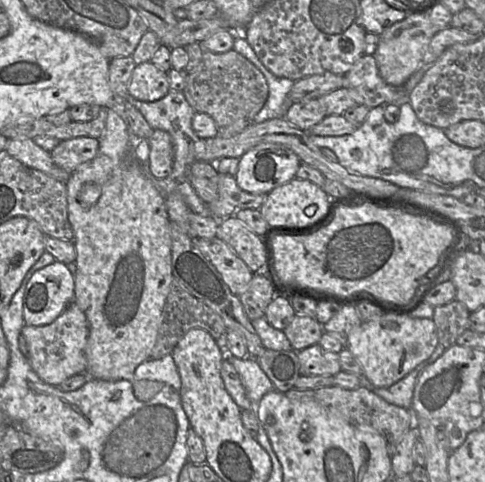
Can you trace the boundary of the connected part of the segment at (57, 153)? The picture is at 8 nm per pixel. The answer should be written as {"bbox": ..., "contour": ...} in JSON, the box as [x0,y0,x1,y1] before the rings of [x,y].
{"bbox":[50,137,99,172],"contour":[[[74,137],[61,140],[50,153],[54,163],[66,170],[72,172],[79,165],[95,157],[99,147],[97,138]]]}

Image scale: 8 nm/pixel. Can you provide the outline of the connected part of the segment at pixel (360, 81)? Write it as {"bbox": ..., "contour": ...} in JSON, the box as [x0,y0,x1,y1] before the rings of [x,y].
{"bbox":[344,55,405,109],"contour":[[[373,55],[360,57],[344,75],[344,87],[354,89],[358,94],[358,104],[370,109],[405,96],[405,84],[392,86],[382,79]]]}

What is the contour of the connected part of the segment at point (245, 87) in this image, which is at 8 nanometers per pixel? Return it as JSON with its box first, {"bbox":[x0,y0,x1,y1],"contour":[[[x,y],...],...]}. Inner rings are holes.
{"bbox":[182,50,269,137],"contour":[[[205,50],[196,69],[188,75],[182,93],[195,112],[213,118],[217,136],[230,137],[253,123],[268,98],[269,88],[262,72],[238,52],[214,53]]]}

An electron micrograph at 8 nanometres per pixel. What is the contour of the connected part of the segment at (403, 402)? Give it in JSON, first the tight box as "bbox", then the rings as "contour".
{"bbox":[358,344,446,409],"contour":[[[438,344],[433,354],[425,361],[417,365],[410,373],[393,385],[385,388],[374,386],[364,375],[358,376],[361,387],[373,392],[385,401],[410,409],[413,399],[414,387],[419,374],[431,363],[437,360],[446,350]]]}

